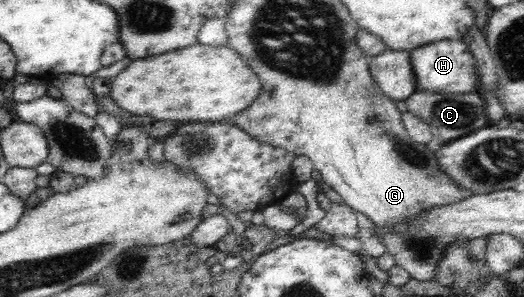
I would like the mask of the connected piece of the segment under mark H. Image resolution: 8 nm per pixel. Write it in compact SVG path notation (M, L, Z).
M461 39L435 41L409 53L417 91L430 93L478 93L480 89L479 75L475 68L476 61L470 53L468 45Z

